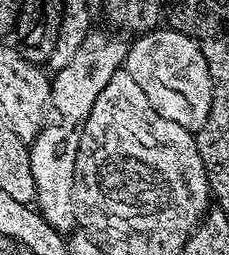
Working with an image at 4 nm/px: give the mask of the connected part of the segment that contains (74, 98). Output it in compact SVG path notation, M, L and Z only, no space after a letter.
M93 29L74 52L74 57L66 65L51 76L52 97L51 110L56 110L56 123L45 122L44 128L32 140L30 153L30 173L34 175L36 190L35 206L40 215L55 231L68 233L76 227L72 190L74 189L74 165L78 157L78 141L82 137L82 129L86 125L86 117L90 117L90 109L94 109L94 101L102 89L106 89L110 77L121 70L124 59L128 56L129 44L119 39L115 30Z

